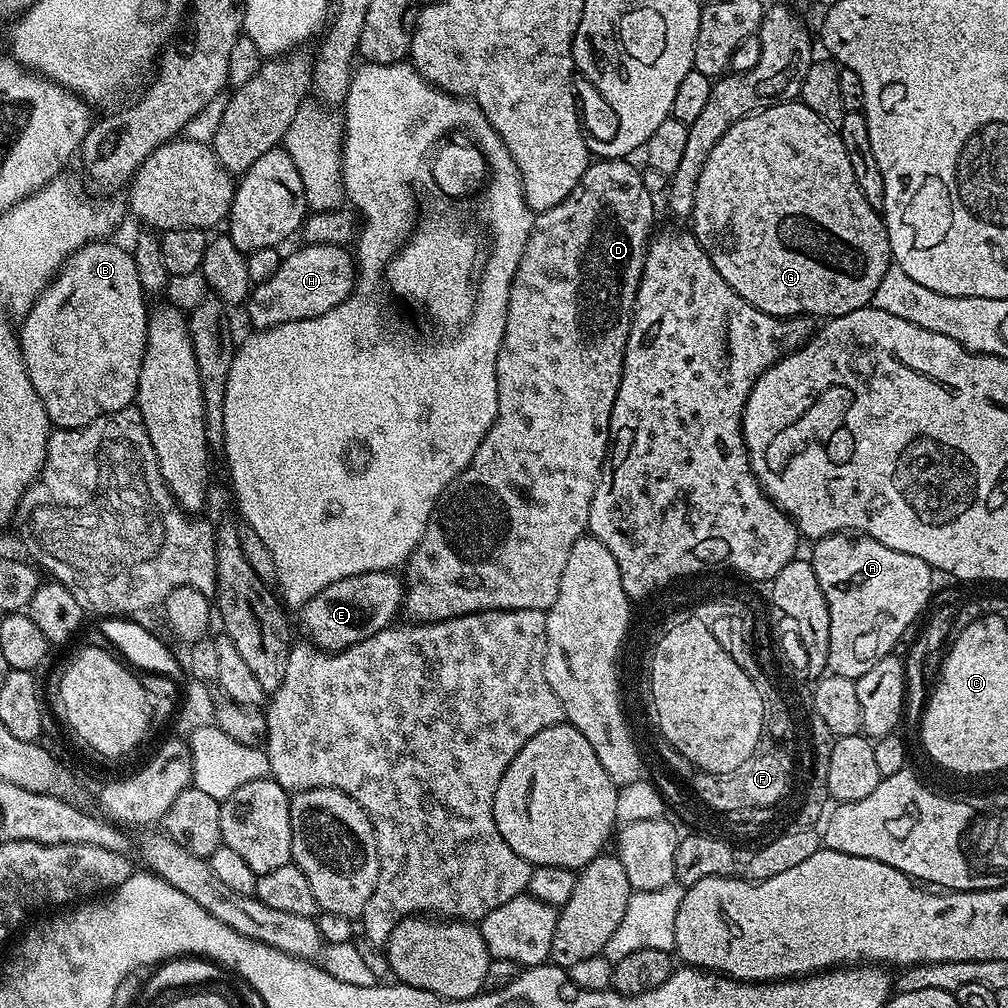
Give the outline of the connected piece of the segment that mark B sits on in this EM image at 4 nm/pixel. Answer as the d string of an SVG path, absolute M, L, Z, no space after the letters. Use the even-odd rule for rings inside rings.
M108 238L93 240L83 244L73 256L69 256L60 267L56 277L49 284L48 288L34 302L32 309L22 318L24 325L18 328L18 343L20 353L26 366L26 374L30 374L30 382L42 398L42 406L46 406L48 421L56 428L81 428L106 414L114 414L118 410L129 407L136 399L138 390L138 378L142 374L142 358L146 350L146 338L148 337L148 317L150 315L149 305L144 305L146 293L142 288L142 283L138 280L138 272L135 270L135 262L131 251L120 244L111 244L113 241Z

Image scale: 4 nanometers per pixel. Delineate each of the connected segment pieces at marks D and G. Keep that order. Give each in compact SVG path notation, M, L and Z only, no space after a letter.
M600 158L589 163L578 186L574 186L574 190L570 190L570 194L566 194L566 198L562 198L558 206L550 206L550 210L539 213L533 219L530 238L522 250L522 258L518 262L518 270L510 286L506 330L502 334L502 346L498 350L496 421L490 426L486 438L482 438L470 466L466 466L466 470L462 470L462 474L458 474L458 478L454 478L454 482L450 482L450 486L440 496L418 546L406 561L408 576L406 575L402 608L405 613L408 611L412 615L409 617L413 621L449 620L459 616L469 616L472 612L538 610L547 613L548 608L554 606L554 598L558 598L562 569L566 566L566 558L570 558L570 549L574 547L574 542L578 542L578 538L588 532L594 490L600 481L604 462L608 459L610 447L608 424L612 421L614 398L618 398L620 375L624 369L626 338L630 334L632 311L642 278L648 242L654 232L652 219L656 216L656 208L652 205L653 193L646 190L641 169L639 167L636 169L634 165L628 163L632 162L624 158L619 160Z
M781 102L771 104L769 108L761 108L749 116L742 117L738 122L718 138L714 150L706 158L702 170L698 174L698 186L694 190L694 206L690 217L690 231L696 241L706 250L710 262L714 262L714 270L726 278L726 282L743 300L750 302L758 310L771 316L791 318L793 316L824 316L831 318L850 314L859 308L869 307L872 303L874 290L878 290L878 282L882 282L882 274L893 263L890 250L890 238L884 225L883 215L866 202L862 190L856 188L854 169L850 166L850 158L846 158L846 146L842 146L839 131L827 120L823 120L810 106L803 102Z

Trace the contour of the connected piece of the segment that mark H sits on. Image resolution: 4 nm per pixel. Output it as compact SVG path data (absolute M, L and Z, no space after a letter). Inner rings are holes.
M304 244L297 252L283 257L278 270L261 284L253 287L247 301L248 320L253 329L277 328L286 322L298 322L306 318L318 318L326 314L326 310L334 310L342 302L348 300L349 294L356 288L356 261L347 247L338 244Z

